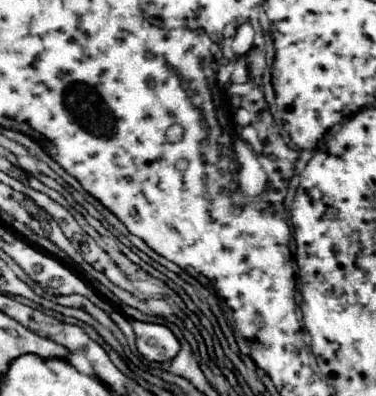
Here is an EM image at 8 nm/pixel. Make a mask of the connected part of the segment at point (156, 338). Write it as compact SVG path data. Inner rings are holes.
M129 319L135 335L137 335L137 351L147 359L147 361L167 361L173 359L179 353L179 341L177 337L159 323L143 323Z

